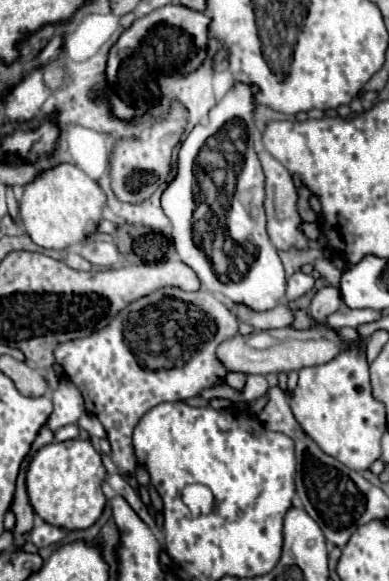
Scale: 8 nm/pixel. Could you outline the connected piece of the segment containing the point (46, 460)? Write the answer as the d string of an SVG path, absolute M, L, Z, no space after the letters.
M71 439L63 443L53 441L41 447L31 459L27 469L27 493L35 513L47 523L67 531L87 529L101 517L107 503L101 491L105 475L107 469L103 465L103 457L89 439Z

